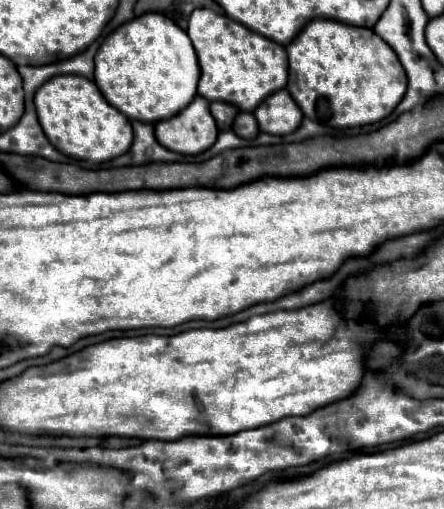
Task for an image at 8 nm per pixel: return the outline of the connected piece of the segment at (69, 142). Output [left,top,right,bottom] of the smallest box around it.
[35,75,133,161]

